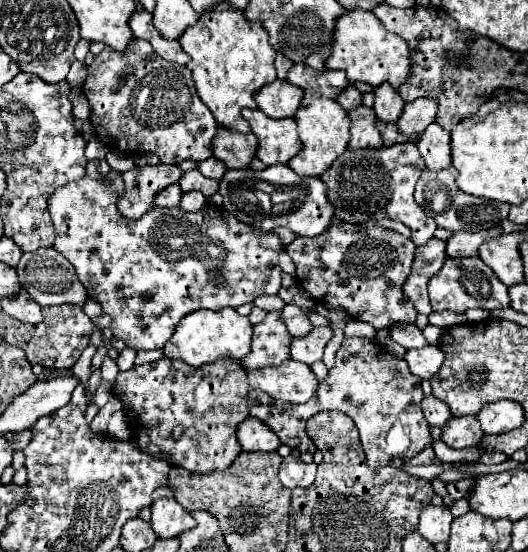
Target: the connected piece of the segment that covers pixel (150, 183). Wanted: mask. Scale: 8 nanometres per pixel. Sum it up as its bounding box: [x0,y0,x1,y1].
[119,165,183,219]

